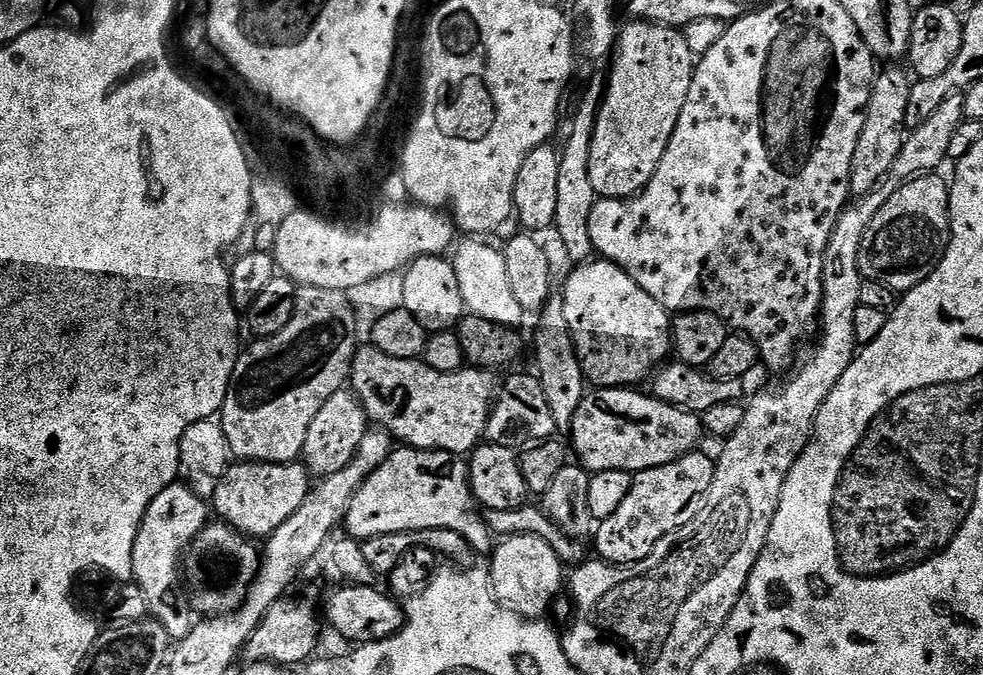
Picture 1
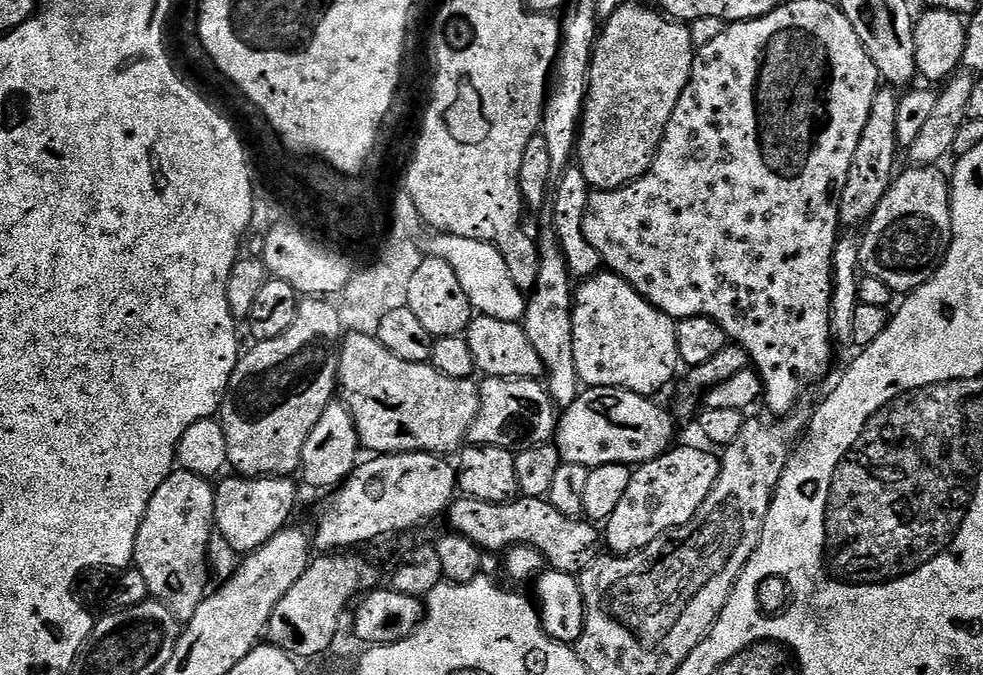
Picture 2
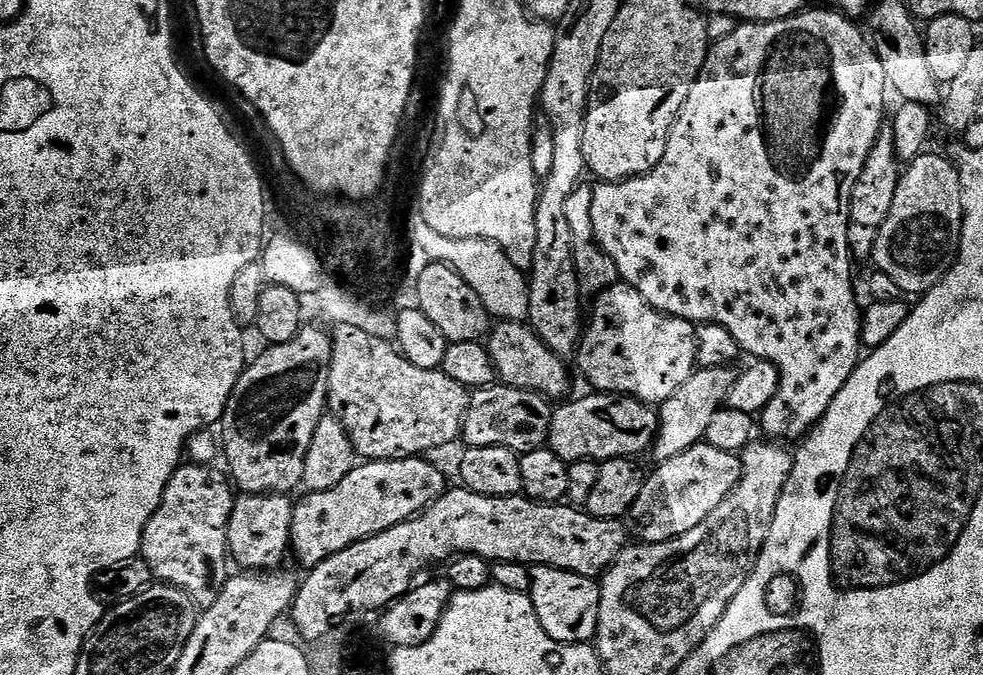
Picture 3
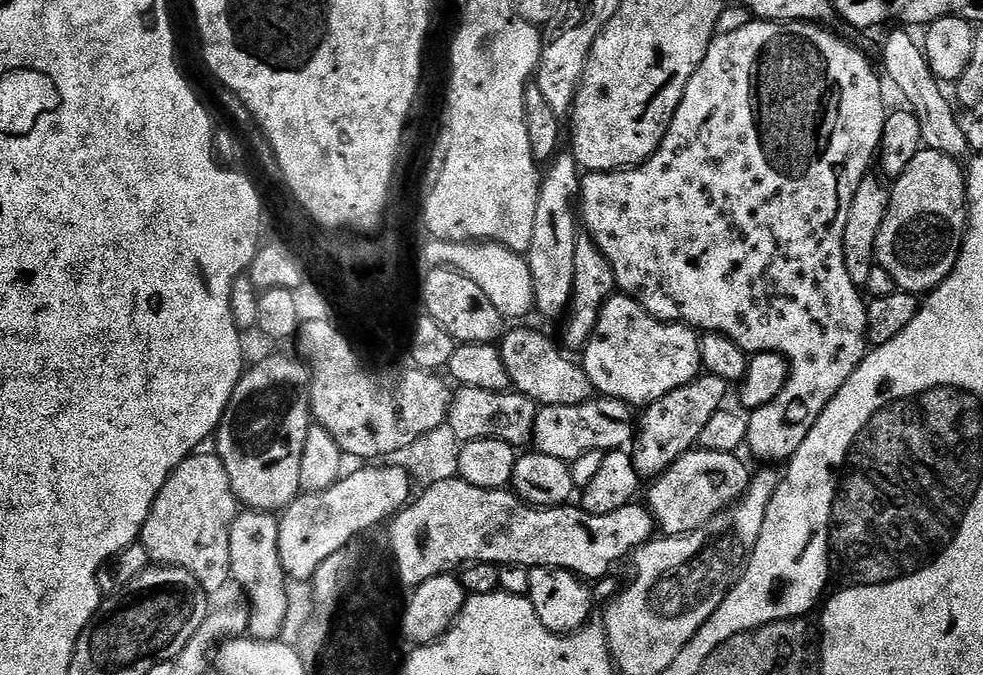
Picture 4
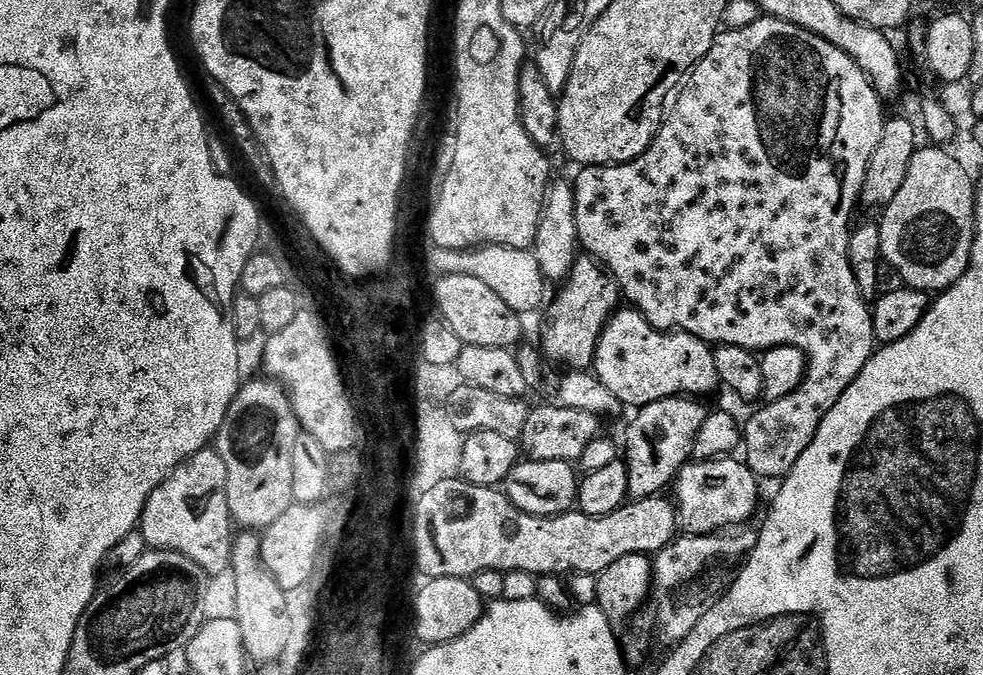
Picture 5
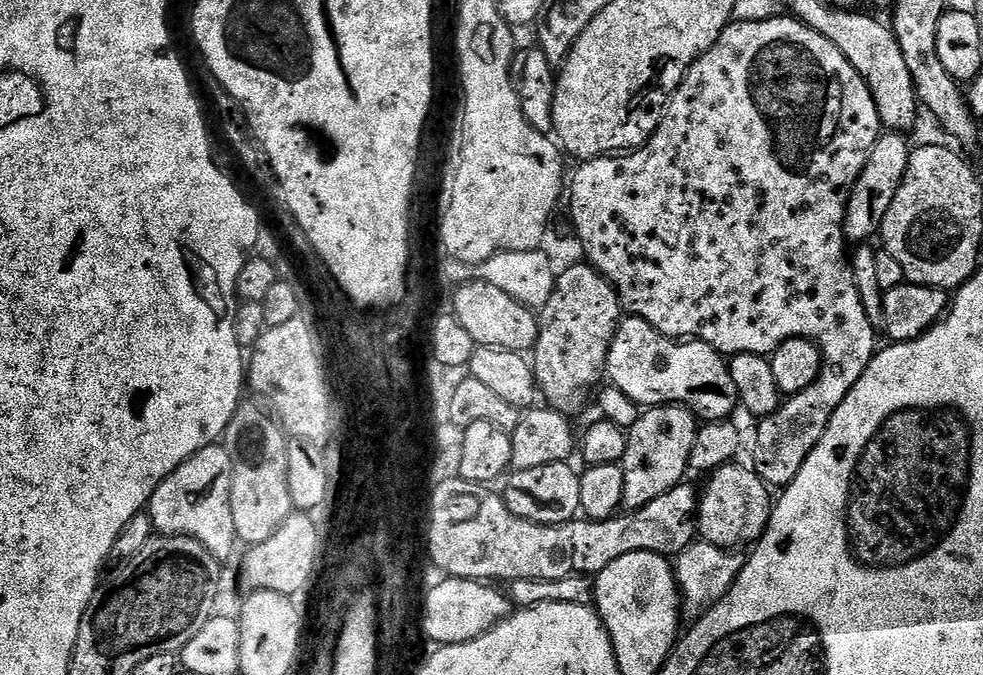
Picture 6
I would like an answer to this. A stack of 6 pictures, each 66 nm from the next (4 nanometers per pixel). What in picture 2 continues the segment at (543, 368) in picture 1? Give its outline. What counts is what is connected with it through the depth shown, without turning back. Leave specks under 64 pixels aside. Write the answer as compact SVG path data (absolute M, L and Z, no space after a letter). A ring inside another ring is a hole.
M548 230L538 236L540 269L538 282L532 287L524 306L522 325L531 345L538 352L544 366L546 387L557 409L569 408L582 391L578 366L574 366L574 326L572 325L572 302L574 277L569 274L566 258L560 253L560 241L555 231Z

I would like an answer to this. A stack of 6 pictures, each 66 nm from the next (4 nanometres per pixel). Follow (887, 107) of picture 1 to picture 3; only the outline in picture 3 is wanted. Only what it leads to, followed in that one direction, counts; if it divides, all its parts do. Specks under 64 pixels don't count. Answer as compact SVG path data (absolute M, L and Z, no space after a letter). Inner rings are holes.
M881 127L876 141L866 158L854 186L846 193L848 202L848 247L857 261L867 261L882 222L888 217L902 171L901 161L896 158L891 127Z

